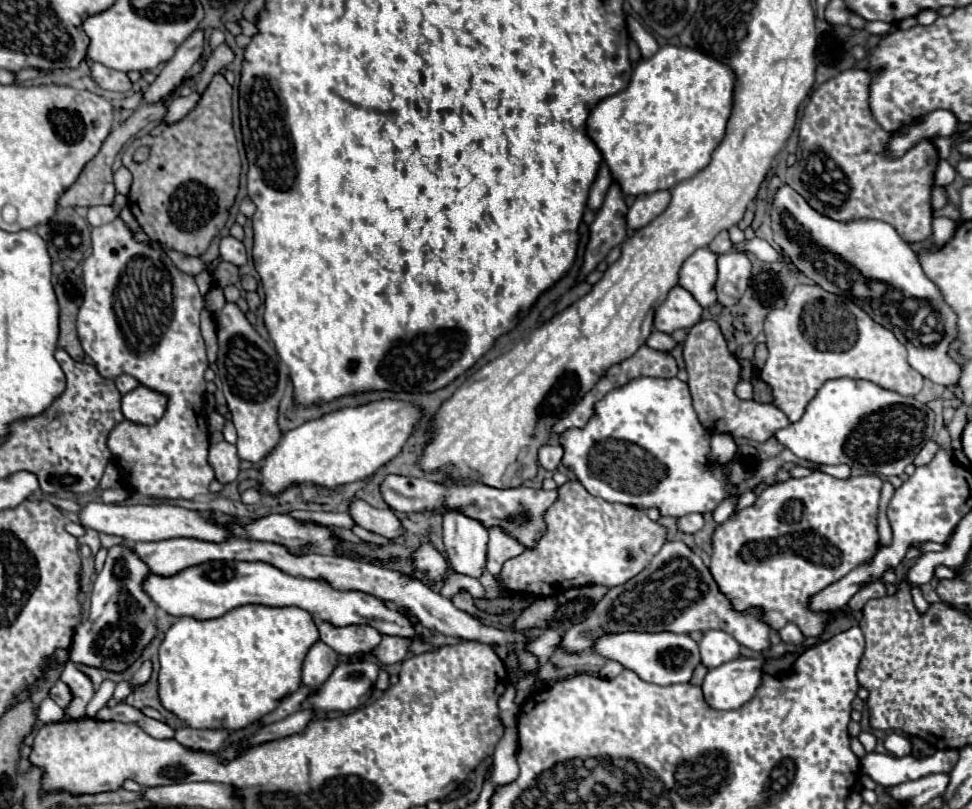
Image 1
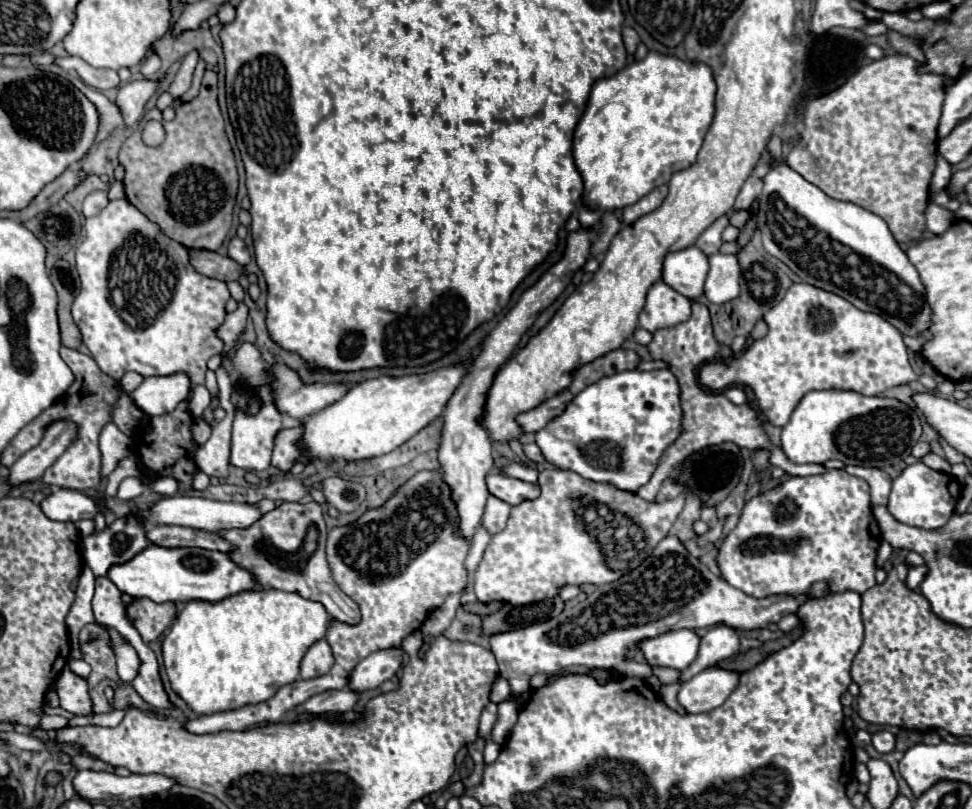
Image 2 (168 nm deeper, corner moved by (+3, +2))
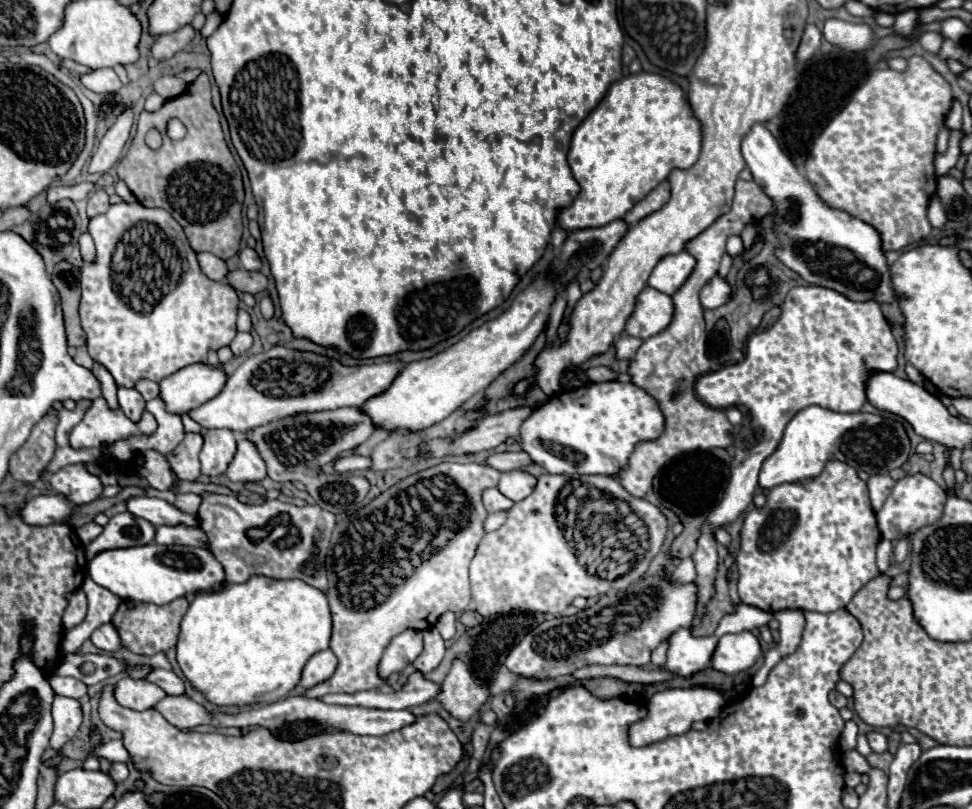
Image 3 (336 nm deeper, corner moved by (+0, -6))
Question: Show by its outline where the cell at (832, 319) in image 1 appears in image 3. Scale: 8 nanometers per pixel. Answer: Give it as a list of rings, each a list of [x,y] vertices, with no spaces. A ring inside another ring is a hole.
[[[795,286],[789,290],[781,316],[777,322],[763,330],[757,332],[749,338],[747,348],[745,348],[745,360],[739,364],[725,366],[717,372],[709,372],[697,380],[697,396],[713,406],[713,408],[731,408],[731,406],[745,406],[751,412],[751,424],[743,426],[739,434],[733,440],[733,460],[729,464],[729,480],[727,488],[723,492],[721,502],[709,512],[707,520],[699,526],[699,538],[697,538],[697,548],[693,552],[693,562],[697,570],[697,610],[693,618],[691,628],[699,628],[701,618],[705,614],[705,606],[709,600],[715,596],[715,576],[717,576],[717,540],[715,532],[719,528],[725,528],[733,520],[737,520],[745,508],[753,500],[753,492],[757,488],[757,476],[761,470],[761,464],[767,456],[771,456],[781,442],[783,430],[787,422],[803,408],[807,406],[821,406],[833,412],[859,412],[861,406],[867,402],[865,396],[865,380],[869,378],[871,372],[883,370],[883,372],[893,372],[897,368],[897,342],[891,334],[891,328],[881,312],[881,306],[875,300],[865,300],[865,302],[853,302],[847,296],[843,296],[837,290],[823,288],[823,286]]]

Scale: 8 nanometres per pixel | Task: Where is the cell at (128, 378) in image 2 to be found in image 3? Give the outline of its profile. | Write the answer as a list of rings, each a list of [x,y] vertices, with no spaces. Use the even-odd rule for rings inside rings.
[[[139,380],[139,382],[135,384],[135,388],[141,392],[141,396],[143,396],[145,400],[157,398],[157,396],[161,394],[161,392],[159,392],[159,384],[153,382],[153,380]]]

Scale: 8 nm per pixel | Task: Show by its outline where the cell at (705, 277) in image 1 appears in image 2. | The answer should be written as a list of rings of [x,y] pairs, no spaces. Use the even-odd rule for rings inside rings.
[[[690,246],[678,252],[670,252],[666,256],[662,280],[686,298],[698,300],[704,294],[708,268],[708,256],[700,248]]]

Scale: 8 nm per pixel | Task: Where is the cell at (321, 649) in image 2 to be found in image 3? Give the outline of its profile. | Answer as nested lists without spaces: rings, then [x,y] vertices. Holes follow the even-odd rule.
[[[331,650],[317,652],[303,668],[301,676],[301,686],[303,688],[313,688],[321,682],[325,682],[337,668],[337,656]]]

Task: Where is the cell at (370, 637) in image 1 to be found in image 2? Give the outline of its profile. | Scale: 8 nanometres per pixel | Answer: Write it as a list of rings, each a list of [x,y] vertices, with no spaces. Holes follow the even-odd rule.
[[[284,502],[276,510],[268,512],[258,520],[258,524],[250,526],[248,530],[230,530],[220,532],[226,540],[234,544],[234,552],[228,556],[240,564],[242,568],[250,570],[260,584],[266,588],[276,588],[284,592],[296,592],[306,600],[320,602],[326,612],[330,614],[330,620],[356,626],[360,622],[360,608],[358,604],[340,590],[340,586],[334,582],[328,560],[326,560],[326,524],[324,524],[324,508],[316,502],[300,504],[300,502]],[[310,526],[316,526],[318,530],[318,548],[304,560],[298,558],[298,550],[302,548],[302,542],[306,538],[306,532]]]

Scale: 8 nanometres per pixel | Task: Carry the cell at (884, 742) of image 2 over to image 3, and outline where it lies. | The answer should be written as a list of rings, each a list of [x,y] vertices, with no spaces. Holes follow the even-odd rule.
[[[869,732],[867,734],[867,740],[869,740],[869,746],[873,752],[885,752],[887,750],[887,738],[879,732]]]

